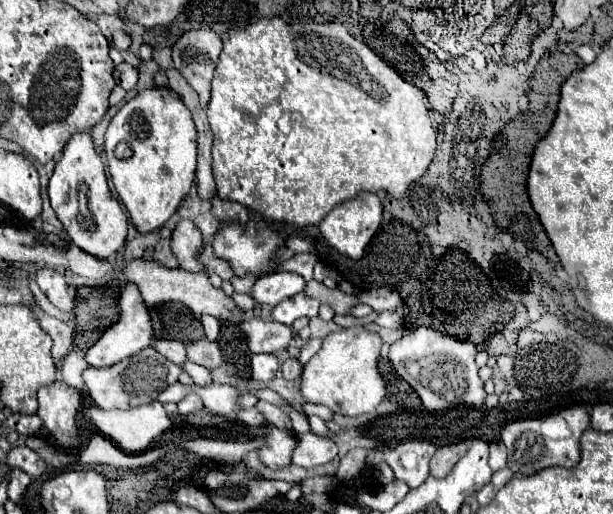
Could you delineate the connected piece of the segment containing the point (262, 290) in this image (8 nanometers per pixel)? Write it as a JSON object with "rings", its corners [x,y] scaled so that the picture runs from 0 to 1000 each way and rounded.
{"rings":[[[447,529],[437,537],[427,537],[411,556],[411,580],[421,591],[450,595],[454,588],[483,576],[496,564],[496,541],[480,529]]]}

